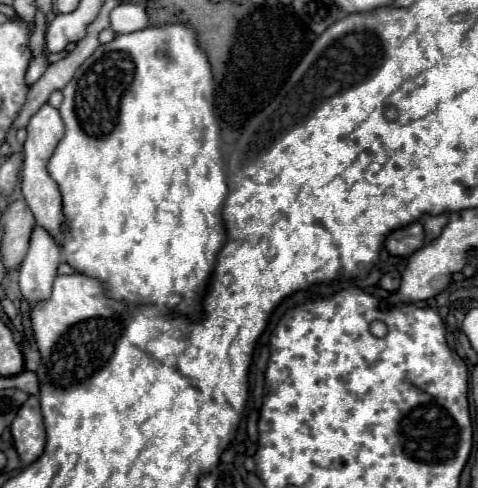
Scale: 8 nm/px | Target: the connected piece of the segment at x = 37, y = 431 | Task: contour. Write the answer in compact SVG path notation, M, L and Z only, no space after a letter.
M29 396L29 400L21 406L19 414L11 424L11 434L15 448L25 466L35 462L45 446L45 426L43 416L39 414L39 398Z

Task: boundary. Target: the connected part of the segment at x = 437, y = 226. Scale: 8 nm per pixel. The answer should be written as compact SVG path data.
M439 214L439 216L425 216L423 218L423 228L425 228L425 240L427 242L431 242L431 240L435 240L441 232L443 232L443 228L447 226L447 222L449 222L449 216L447 214Z

